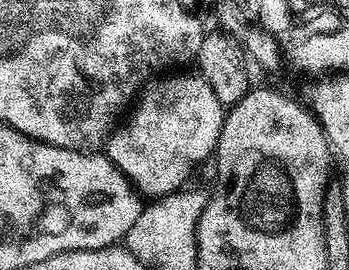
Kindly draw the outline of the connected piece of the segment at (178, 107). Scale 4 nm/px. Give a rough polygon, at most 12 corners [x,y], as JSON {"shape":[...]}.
{"shape":[[200,74],[146,80],[104,155],[145,198],[184,189],[225,125]]}

